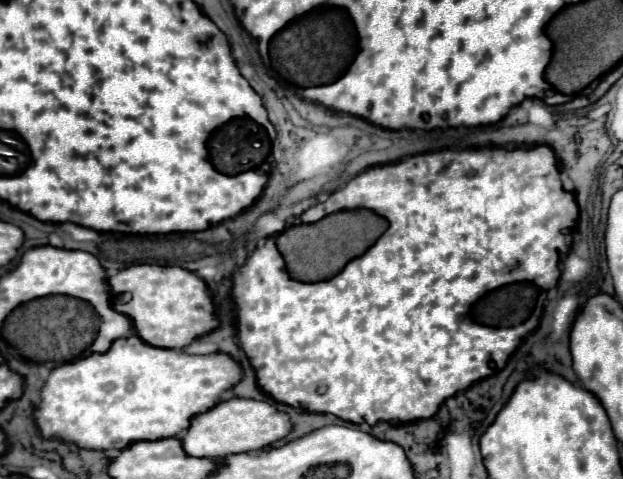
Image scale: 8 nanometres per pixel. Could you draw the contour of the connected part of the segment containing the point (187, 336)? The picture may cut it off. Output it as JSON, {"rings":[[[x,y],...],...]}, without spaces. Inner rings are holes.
{"rings":[[[134,264],[110,280],[116,296],[130,294],[128,302],[116,304],[114,308],[132,318],[136,334],[158,348],[186,348],[194,338],[204,336],[218,328],[216,306],[212,294],[202,278],[180,266],[160,264]]]}

